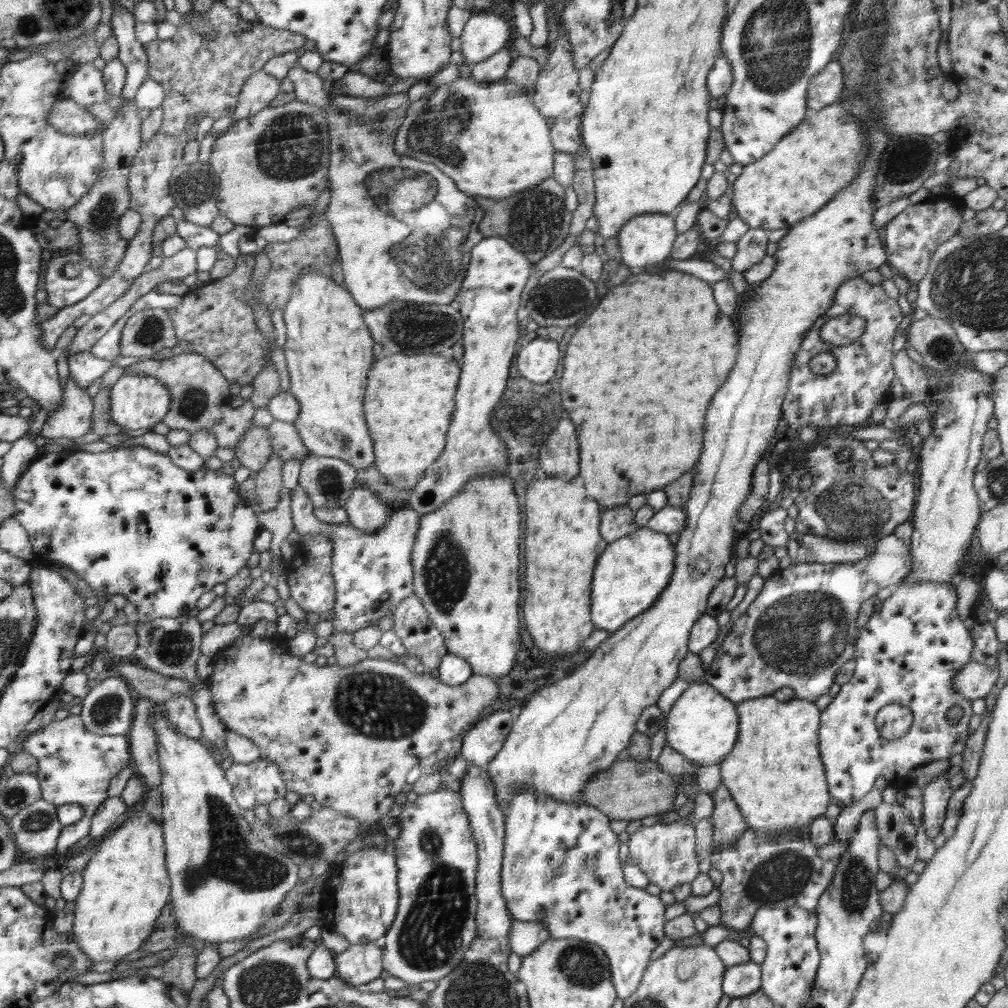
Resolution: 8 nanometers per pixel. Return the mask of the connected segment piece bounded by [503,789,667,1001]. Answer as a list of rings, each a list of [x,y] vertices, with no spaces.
[[[528,789],[518,791],[504,810],[506,816],[503,850],[503,896],[511,908],[512,918],[522,922],[541,922],[554,940],[576,938],[602,949],[612,962],[611,977],[616,978],[620,1000],[631,997],[647,970],[652,950],[664,940],[662,900],[646,894],[642,888],[632,888],[622,878],[618,858],[618,836],[610,830],[607,814],[595,806],[568,804],[550,795]]]

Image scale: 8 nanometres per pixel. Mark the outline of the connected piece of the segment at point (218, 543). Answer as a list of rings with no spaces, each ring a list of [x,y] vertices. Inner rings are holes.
[[[132,446],[129,448],[118,447],[111,449],[111,451],[98,453],[78,451],[75,454],[66,454],[66,452],[61,451],[58,453],[54,452],[44,454],[32,464],[29,472],[24,475],[22,488],[20,490],[16,490],[15,496],[17,499],[17,511],[15,517],[28,530],[33,546],[35,547],[37,557],[42,561],[61,563],[62,565],[69,567],[82,579],[86,580],[86,582],[89,583],[89,586],[98,592],[99,597],[111,597],[116,596],[116,594],[123,594],[125,597],[127,597],[129,602],[133,602],[139,606],[138,614],[140,622],[152,622],[153,620],[158,620],[160,618],[178,618],[180,616],[190,614],[192,610],[196,610],[196,608],[198,608],[198,602],[200,602],[200,598],[202,598],[206,592],[214,590],[214,588],[216,588],[218,584],[222,584],[222,582],[227,583],[228,581],[231,581],[243,568],[248,566],[248,556],[252,554],[252,542],[254,542],[254,538],[258,536],[258,520],[256,520],[256,514],[254,514],[252,506],[246,504],[246,500],[244,500],[244,502],[240,502],[240,494],[238,494],[238,482],[236,482],[236,478],[234,478],[234,476],[226,474],[224,470],[220,470],[218,472],[214,472],[214,470],[208,470],[206,466],[202,470],[198,470],[196,473],[184,470],[172,462],[172,456],[170,456],[170,454],[159,454],[158,452],[154,452],[154,450],[150,450],[150,448],[146,448],[146,446]]]

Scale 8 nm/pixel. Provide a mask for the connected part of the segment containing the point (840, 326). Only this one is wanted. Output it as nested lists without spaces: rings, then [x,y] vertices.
[[[851,315],[832,317],[823,324],[821,335],[827,344],[846,346],[859,340],[866,328],[865,318]]]

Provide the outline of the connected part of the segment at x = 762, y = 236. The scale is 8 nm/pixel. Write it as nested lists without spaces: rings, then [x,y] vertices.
[[[749,228],[736,242],[737,249],[731,258],[732,271],[744,273],[766,256],[770,232],[763,228]]]

